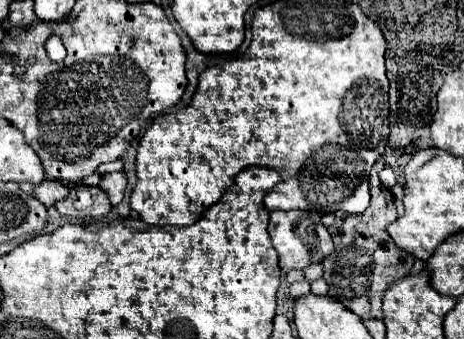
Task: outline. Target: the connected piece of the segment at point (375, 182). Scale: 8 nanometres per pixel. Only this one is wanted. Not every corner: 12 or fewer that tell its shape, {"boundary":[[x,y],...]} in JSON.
{"boundary":[[370,171],[370,207],[334,213],[322,259],[330,295],[362,321],[382,319],[386,285],[414,255],[386,233],[394,195]]}

